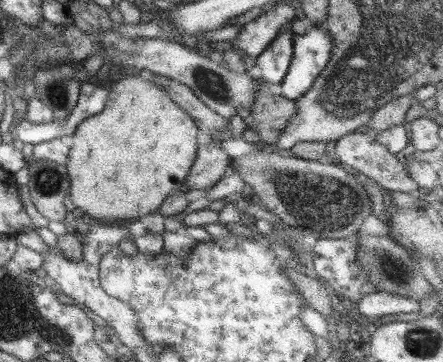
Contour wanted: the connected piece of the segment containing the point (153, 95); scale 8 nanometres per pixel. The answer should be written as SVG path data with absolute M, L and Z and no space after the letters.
M137 74L127 79L113 82L103 110L82 120L67 141L69 147L64 165L66 166L66 173L69 181L69 200L73 203L73 206L75 206L75 213L79 213L85 219L92 222L103 223L103 225L113 222L119 225L127 225L133 220L138 220L142 216L145 217L145 215L154 214L165 199L181 188L189 172L192 160L194 159L196 148L198 147L198 144L195 143L195 132L197 132L197 129L193 119L186 112L183 112L174 102L171 102L171 99L160 89L160 86L158 86L156 82L141 79Z

